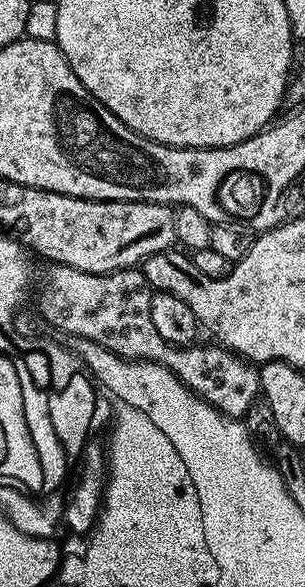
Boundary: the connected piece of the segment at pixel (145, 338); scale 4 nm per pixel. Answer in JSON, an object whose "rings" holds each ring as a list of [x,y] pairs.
{"rings":[[[58,264],[50,269],[39,290],[39,308],[49,325],[72,334],[75,340],[98,338],[105,352],[111,356],[121,353],[151,354],[153,358],[163,358],[164,364],[188,388],[231,418],[242,419],[249,406],[260,397],[259,366],[256,363],[218,344],[192,344],[184,348],[171,346],[157,336],[153,316],[149,316],[153,291],[142,269],[114,270],[108,274],[81,272],[77,268]]]}

